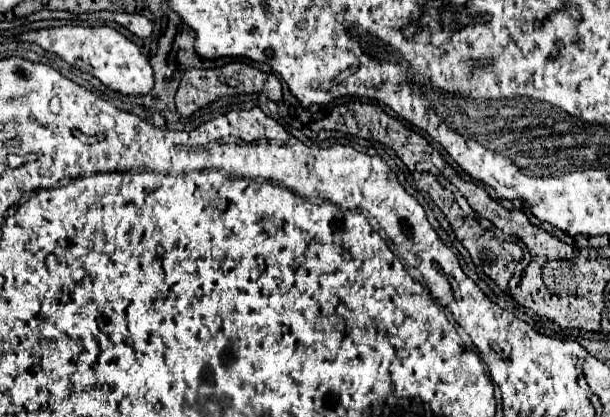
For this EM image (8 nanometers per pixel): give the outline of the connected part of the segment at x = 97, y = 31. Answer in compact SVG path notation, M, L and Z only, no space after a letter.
M63 25L49 27L39 31L27 31L21 35L21 41L31 41L41 45L45 51L59 55L69 65L97 77L103 85L123 95L147 95L153 87L153 69L147 57L139 51L135 43L123 37L113 27L81 27L81 25Z

